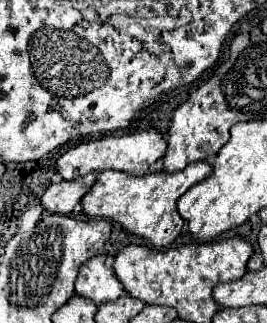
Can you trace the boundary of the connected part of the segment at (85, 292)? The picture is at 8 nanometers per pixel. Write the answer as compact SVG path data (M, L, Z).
M91 257L81 265L79 277L75 281L75 295L103 305L115 301L123 295L123 285L115 279L113 271L105 265L105 257Z

